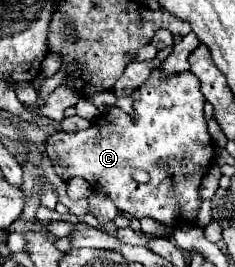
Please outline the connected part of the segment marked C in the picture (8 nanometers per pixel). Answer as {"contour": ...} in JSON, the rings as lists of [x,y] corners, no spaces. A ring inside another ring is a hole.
{"contour":[[[158,67],[152,71],[150,79],[132,93],[134,97],[134,117],[124,113],[122,109],[114,107],[104,117],[96,119],[88,129],[76,133],[54,133],[52,141],[48,141],[48,157],[50,161],[60,161],[68,169],[68,177],[82,177],[90,183],[90,187],[108,197],[116,203],[120,213],[128,213],[136,219],[152,217],[166,225],[176,225],[180,221],[194,223],[196,211],[200,207],[198,187],[202,177],[212,167],[214,145],[206,129],[204,119],[204,95],[200,93],[198,77],[190,71],[178,75],[166,75]],[[134,169],[144,169],[150,175],[148,183],[134,181]]]}

